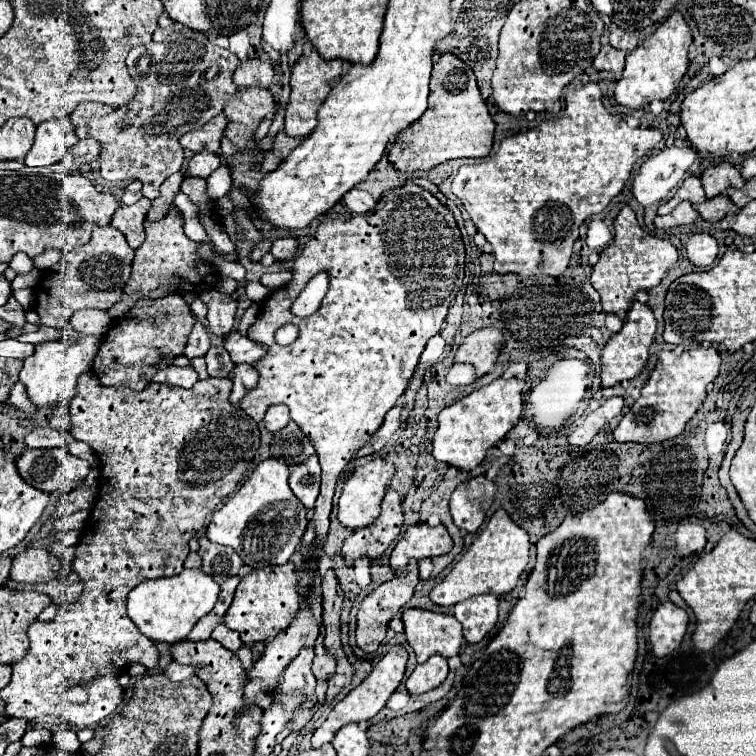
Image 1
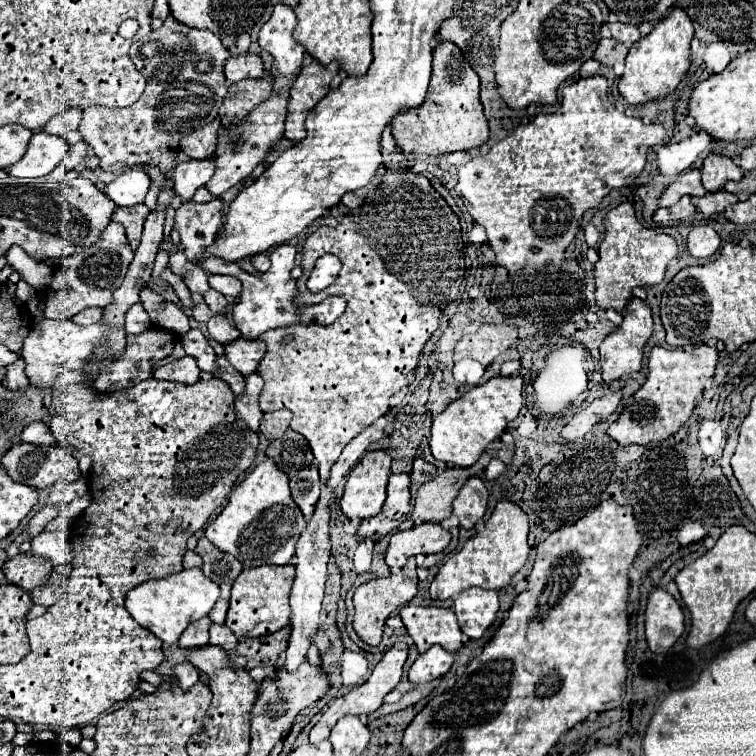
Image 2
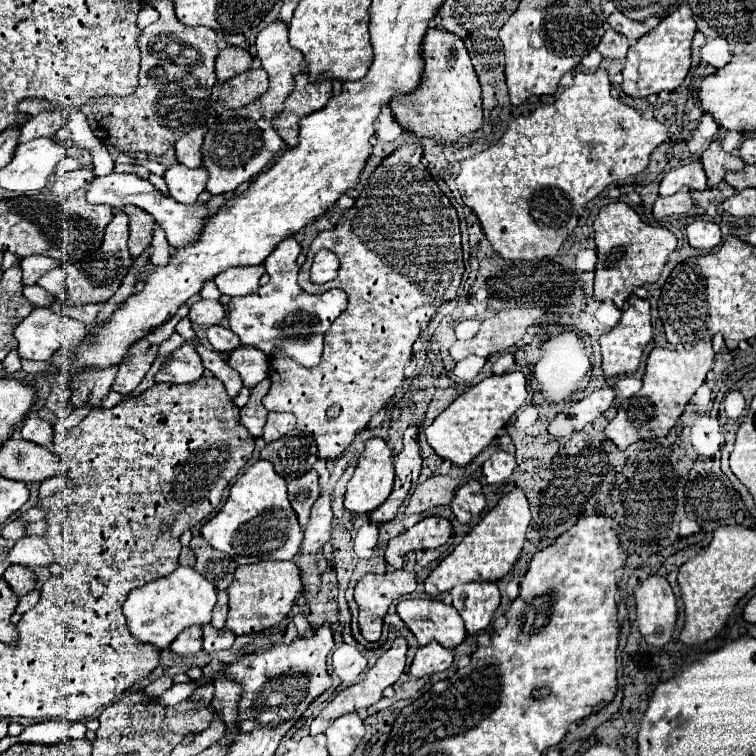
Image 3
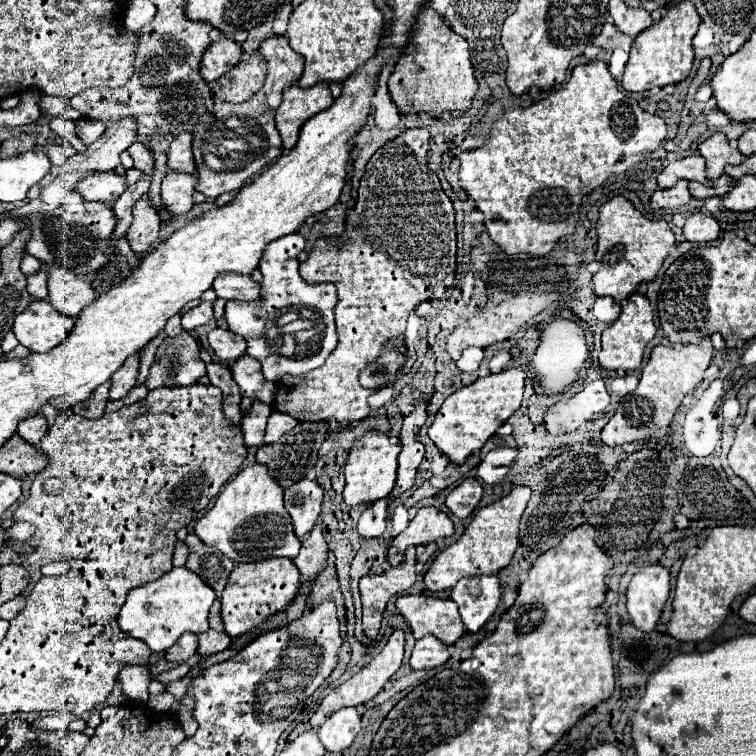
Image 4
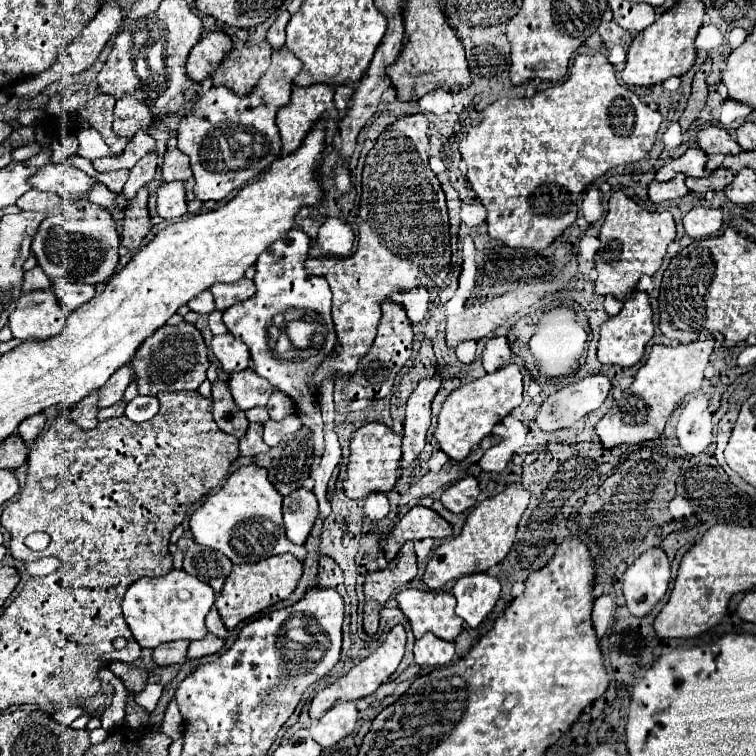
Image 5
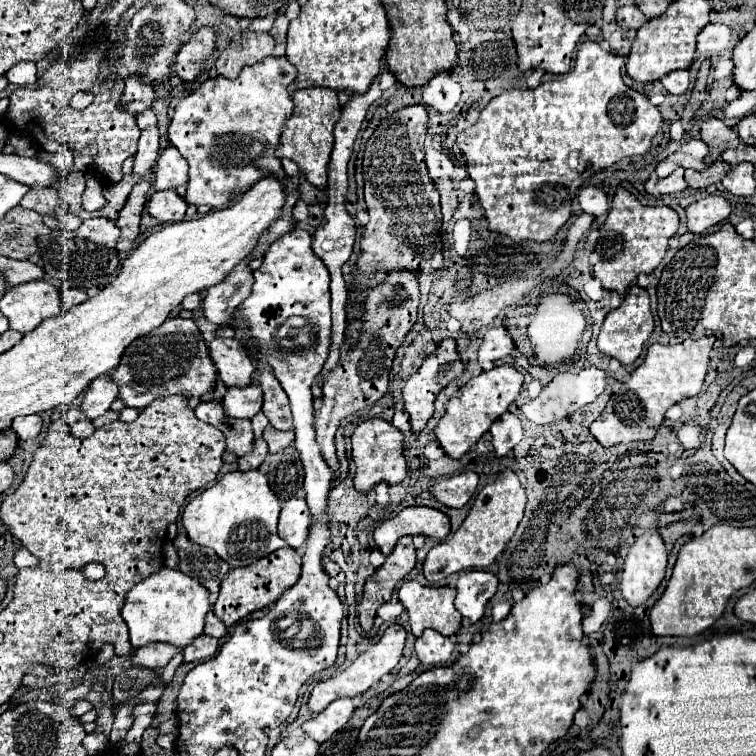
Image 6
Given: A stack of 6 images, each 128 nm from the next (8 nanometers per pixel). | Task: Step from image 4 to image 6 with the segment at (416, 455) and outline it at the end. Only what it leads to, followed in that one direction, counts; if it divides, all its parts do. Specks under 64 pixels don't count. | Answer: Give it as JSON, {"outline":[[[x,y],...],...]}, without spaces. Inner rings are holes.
{"outline":[[[444,338],[438,344],[438,350],[434,350],[430,356],[426,356],[426,360],[422,362],[422,366],[418,368],[416,374],[412,374],[404,388],[402,388],[402,398],[404,398],[404,408],[410,414],[410,426],[412,432],[420,432],[426,422],[432,418],[434,414],[434,400],[436,396],[448,386],[448,382],[452,382],[454,378],[460,378],[464,372],[464,364],[460,360],[460,354],[456,350],[456,340],[454,338]]]}

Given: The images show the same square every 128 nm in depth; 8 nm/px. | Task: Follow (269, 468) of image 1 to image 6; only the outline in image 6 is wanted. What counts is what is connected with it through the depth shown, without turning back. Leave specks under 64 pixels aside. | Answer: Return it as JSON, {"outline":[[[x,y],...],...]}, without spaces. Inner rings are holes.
{"outline":[[[260,470],[250,472],[228,472],[202,494],[194,496],[182,514],[182,524],[192,542],[212,548],[230,568],[248,566],[278,548],[284,548],[286,542],[278,536],[276,524],[280,514],[280,500],[268,486],[268,480]]]}

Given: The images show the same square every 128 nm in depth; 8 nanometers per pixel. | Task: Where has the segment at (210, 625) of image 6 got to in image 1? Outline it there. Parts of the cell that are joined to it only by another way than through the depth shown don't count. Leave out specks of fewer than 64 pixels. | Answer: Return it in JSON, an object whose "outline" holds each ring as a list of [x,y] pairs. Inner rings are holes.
{"outline":[[[232,576],[232,578],[228,578],[228,580],[222,584],[220,598],[218,598],[216,606],[214,606],[214,612],[216,612],[218,616],[224,616],[224,614],[228,612],[228,608],[230,608],[230,604],[232,604],[232,598],[234,598],[234,590],[236,590],[238,582],[240,582],[240,576]]]}

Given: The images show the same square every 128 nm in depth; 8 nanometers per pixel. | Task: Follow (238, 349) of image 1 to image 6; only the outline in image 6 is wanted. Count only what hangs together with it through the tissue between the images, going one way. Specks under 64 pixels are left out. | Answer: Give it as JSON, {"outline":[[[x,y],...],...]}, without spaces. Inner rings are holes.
{"outline":[[[250,384],[248,388],[232,388],[226,392],[224,400],[224,412],[230,418],[242,418],[250,420],[262,410],[262,392],[258,384]]]}

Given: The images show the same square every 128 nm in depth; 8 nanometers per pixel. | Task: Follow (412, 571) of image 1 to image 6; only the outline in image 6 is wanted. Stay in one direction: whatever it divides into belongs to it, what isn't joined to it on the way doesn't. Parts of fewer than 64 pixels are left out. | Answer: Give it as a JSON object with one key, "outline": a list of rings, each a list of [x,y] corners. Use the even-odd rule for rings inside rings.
{"outline":[[[412,536],[398,540],[394,550],[386,556],[386,562],[366,580],[364,596],[358,606],[358,620],[362,630],[370,630],[376,618],[376,610],[390,600],[396,582],[406,578],[416,564],[416,548],[412,546]]]}

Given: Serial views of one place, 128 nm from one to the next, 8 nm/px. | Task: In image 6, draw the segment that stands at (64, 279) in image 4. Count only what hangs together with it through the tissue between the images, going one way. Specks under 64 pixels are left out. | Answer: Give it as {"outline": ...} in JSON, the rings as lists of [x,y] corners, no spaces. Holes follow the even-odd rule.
{"outline":[[[64,288],[61,292],[61,308],[66,312],[76,304],[82,304],[86,300],[86,292],[84,290],[74,290],[74,288]]]}

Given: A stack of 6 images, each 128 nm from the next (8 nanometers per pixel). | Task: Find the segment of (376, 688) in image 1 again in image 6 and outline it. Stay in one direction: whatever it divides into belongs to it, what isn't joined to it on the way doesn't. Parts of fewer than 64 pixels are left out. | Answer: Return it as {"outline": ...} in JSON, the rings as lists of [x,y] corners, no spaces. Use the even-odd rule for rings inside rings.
{"outline":[[[392,624],[388,626],[388,630],[384,632],[384,636],[380,638],[380,642],[372,644],[366,652],[362,652],[346,670],[342,670],[338,676],[330,678],[330,680],[320,680],[316,682],[310,700],[308,700],[308,708],[312,712],[322,712],[332,700],[342,698],[342,696],[358,696],[364,694],[368,688],[372,688],[384,674],[392,672],[394,666],[398,664],[398,660],[402,658],[402,650],[404,650],[404,638],[406,638],[406,630],[400,624]]]}

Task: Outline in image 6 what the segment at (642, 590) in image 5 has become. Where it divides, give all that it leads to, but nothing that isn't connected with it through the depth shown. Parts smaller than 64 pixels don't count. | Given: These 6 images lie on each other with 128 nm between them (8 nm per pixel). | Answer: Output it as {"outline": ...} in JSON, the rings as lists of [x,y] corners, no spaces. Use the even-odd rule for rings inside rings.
{"outline":[[[648,530],[636,538],[628,550],[620,578],[622,596],[630,606],[640,606],[650,598],[666,574],[666,564],[668,552],[658,530]]]}

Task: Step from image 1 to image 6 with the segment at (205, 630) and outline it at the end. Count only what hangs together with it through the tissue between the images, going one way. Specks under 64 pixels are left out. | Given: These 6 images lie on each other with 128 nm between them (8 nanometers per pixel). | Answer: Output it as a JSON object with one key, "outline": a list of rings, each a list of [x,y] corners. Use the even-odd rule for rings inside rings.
{"outline":[[[146,644],[144,648],[138,648],[132,652],[132,664],[150,668],[150,670],[160,670],[170,662],[170,658],[176,652],[178,648],[172,644]]]}

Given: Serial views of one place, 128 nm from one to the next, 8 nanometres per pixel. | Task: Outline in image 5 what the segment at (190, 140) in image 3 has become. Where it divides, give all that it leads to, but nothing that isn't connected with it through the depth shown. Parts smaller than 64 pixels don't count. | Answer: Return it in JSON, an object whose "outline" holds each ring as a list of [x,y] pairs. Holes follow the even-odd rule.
{"outline":[[[174,136],[168,140],[168,146],[166,146],[164,164],[162,164],[162,178],[164,178],[164,182],[174,182],[174,180],[186,182],[192,178],[188,156],[180,154],[180,150],[176,148]]]}

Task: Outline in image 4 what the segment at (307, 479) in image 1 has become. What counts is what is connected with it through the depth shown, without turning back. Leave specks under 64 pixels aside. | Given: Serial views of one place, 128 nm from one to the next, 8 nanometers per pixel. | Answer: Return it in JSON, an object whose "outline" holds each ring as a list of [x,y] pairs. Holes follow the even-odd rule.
{"outline":[[[300,480],[284,490],[284,506],[292,516],[294,534],[302,540],[316,524],[320,516],[322,504],[322,488],[314,480]]]}

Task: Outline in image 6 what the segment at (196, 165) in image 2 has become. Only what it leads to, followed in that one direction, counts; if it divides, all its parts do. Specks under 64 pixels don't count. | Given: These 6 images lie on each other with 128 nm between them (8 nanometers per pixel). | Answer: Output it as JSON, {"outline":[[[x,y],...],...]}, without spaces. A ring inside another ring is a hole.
{"outline":[[[154,192],[148,202],[148,212],[152,218],[158,218],[160,222],[182,222],[186,214],[188,204],[174,192]]]}

